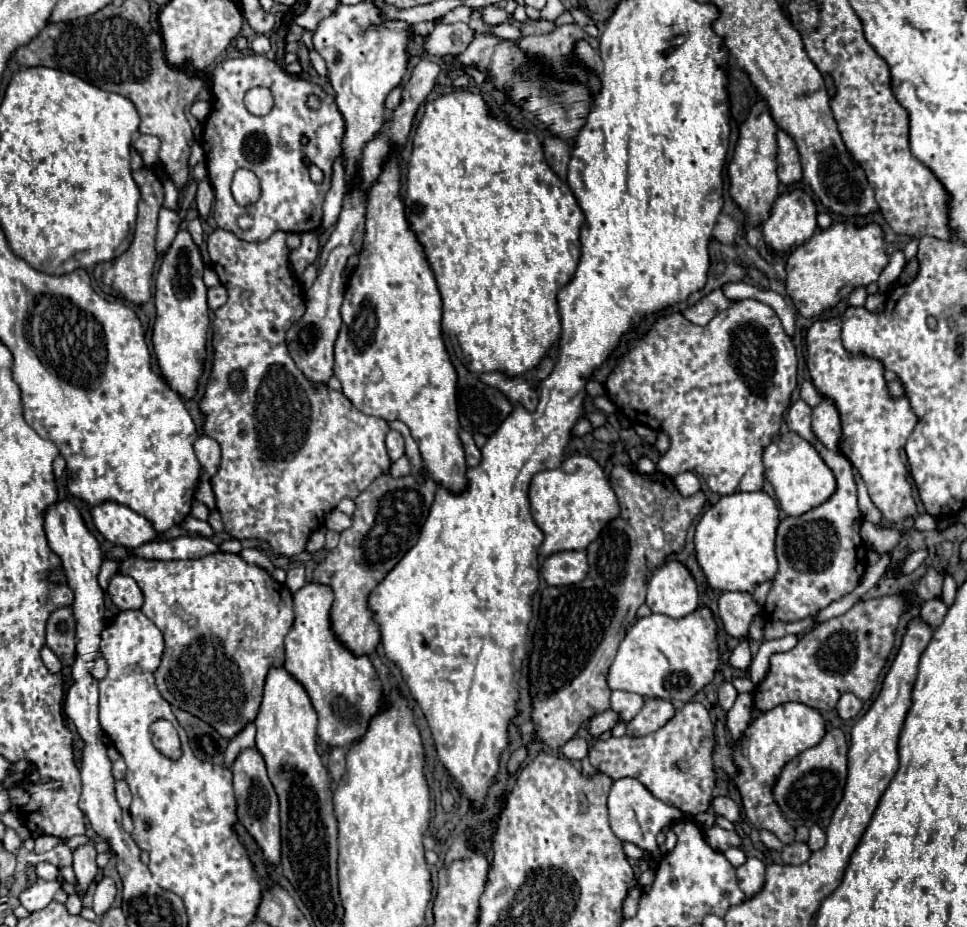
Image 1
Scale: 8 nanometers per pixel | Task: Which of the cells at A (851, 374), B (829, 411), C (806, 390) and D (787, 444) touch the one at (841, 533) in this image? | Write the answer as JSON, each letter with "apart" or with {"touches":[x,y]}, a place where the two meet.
{"A":{"touches":[845,457]},"B":{"touches":[815,435]},"C":{"touches":[806,402]},"D":{"touches":[825,464]}}

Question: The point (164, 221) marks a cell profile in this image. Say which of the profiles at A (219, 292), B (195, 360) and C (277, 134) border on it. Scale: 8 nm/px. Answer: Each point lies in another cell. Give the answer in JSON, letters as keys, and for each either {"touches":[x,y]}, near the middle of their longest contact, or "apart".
{"A":"apart","B":{"touches":[171,242]},"C":"apart"}

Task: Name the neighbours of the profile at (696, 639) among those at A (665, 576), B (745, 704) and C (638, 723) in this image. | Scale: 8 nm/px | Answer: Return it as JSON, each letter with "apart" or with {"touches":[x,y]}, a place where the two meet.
{"A":{"touches":[674,617]},"B":"apart","C":{"touches":[659,698]}}

